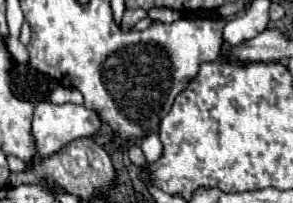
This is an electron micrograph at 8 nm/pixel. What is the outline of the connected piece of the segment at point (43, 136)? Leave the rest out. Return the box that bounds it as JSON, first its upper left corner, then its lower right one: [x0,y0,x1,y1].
[31,101,101,159]

